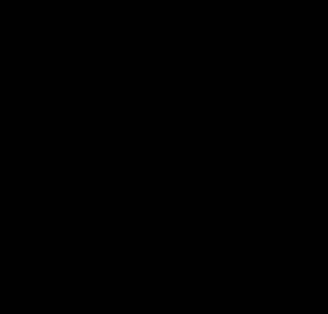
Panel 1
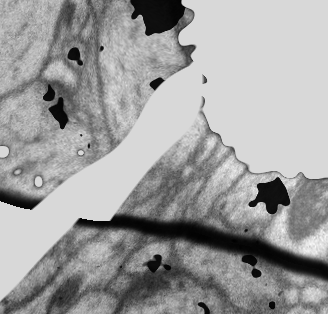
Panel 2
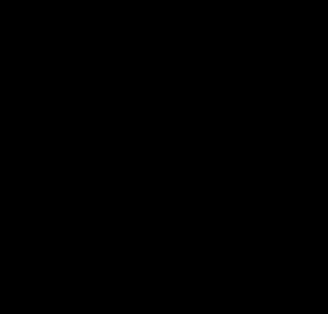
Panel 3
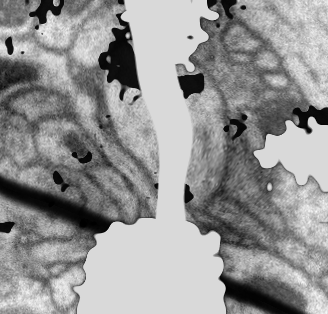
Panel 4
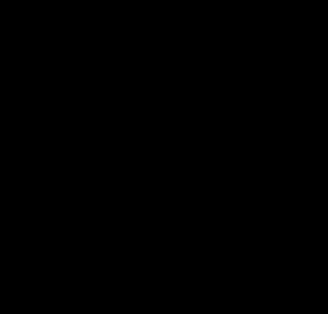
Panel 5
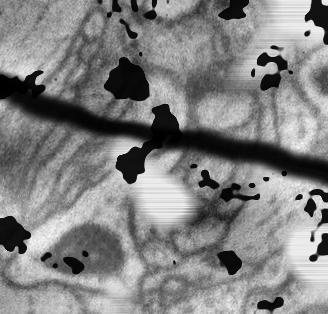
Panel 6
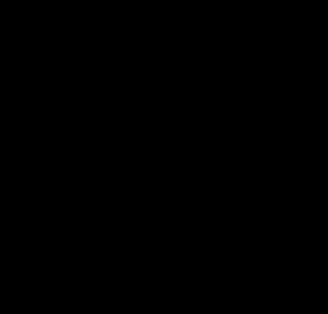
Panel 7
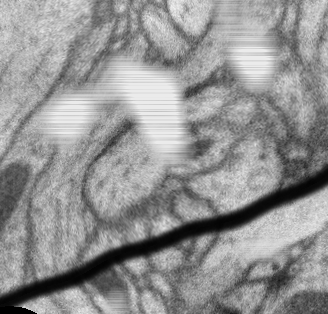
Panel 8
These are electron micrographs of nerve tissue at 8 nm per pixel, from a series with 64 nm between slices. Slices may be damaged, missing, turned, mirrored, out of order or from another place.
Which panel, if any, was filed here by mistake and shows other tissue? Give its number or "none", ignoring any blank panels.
none

